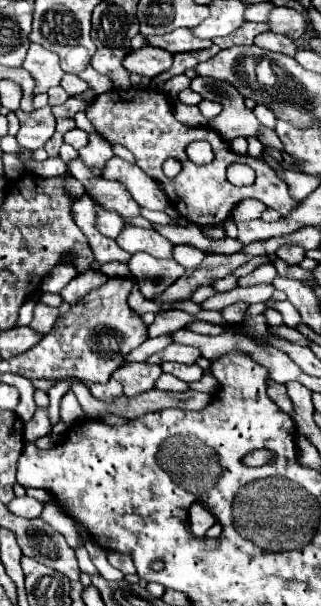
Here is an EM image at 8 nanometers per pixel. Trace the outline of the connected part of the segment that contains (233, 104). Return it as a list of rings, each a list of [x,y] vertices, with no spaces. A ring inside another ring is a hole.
[[[196,77],[192,79],[190,89],[202,95],[202,99],[216,101],[224,109],[218,117],[214,117],[208,127],[214,129],[218,135],[222,135],[226,141],[234,137],[252,137],[256,135],[256,129],[260,127],[260,121],[252,111],[246,109],[242,93],[230,83],[212,79],[212,77]]]

